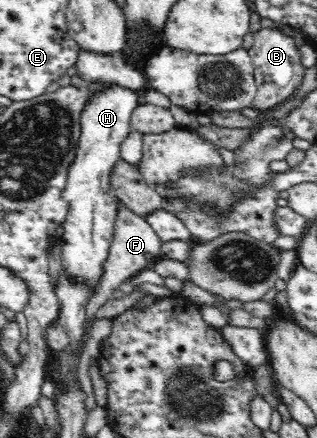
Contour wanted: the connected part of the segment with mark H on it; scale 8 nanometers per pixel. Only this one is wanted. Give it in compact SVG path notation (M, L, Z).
M113 84L110 89L98 92L81 115L81 137L75 161L69 166L66 186L61 199L67 204L67 213L61 226L61 267L71 283L83 283L96 293L101 286L104 266L109 256L114 236L114 223L120 200L111 193L110 179L113 168L120 159L123 140L133 130L130 117L139 105L137 92Z

